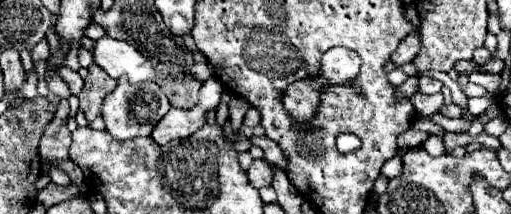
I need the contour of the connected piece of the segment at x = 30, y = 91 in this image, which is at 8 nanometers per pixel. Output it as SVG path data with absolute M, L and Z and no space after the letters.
M34 70L26 72L26 88L22 90L22 96L30 98L30 100L34 100L38 96L36 94L36 74L34 74Z

